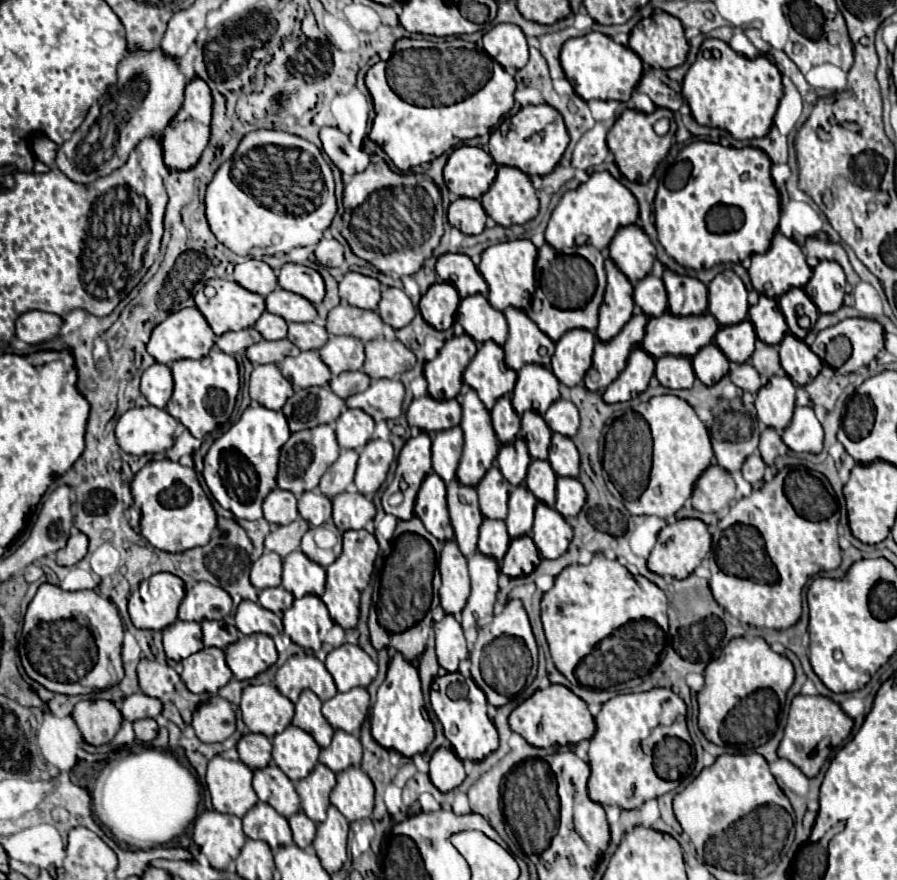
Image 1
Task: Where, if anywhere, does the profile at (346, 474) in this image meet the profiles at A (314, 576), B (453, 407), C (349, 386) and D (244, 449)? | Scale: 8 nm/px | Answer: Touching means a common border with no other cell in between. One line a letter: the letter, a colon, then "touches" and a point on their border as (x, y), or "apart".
A: apart
B: apart
C: apart
D: apart

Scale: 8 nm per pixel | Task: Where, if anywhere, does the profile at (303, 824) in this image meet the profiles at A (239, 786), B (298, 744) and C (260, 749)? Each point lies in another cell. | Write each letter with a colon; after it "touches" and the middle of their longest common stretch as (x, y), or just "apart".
A: apart
B: apart
C: apart

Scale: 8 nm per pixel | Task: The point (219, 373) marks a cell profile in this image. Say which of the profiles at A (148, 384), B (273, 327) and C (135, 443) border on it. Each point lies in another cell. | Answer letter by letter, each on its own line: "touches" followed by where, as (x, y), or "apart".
A: touches (172, 384)
B: apart
C: touches (171, 414)

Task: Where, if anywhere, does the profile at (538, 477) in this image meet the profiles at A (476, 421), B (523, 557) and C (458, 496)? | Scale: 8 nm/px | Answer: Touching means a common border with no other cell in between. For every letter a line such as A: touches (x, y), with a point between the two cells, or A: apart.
A: apart
B: apart
C: apart

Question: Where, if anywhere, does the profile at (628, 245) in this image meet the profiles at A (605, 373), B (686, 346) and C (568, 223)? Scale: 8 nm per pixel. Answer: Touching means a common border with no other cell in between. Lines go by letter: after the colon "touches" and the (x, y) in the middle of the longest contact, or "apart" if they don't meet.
A: apart
B: apart
C: touches (617, 231)

